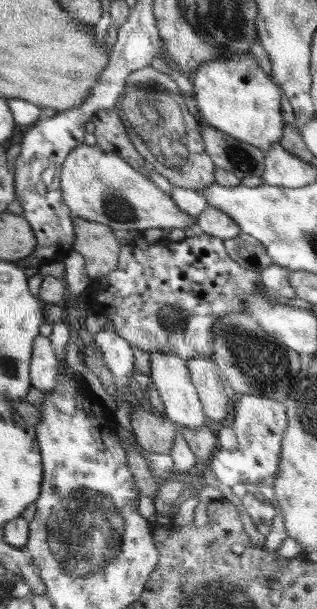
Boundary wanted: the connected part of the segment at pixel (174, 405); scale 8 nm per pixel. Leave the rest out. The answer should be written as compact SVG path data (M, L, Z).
M149 352L150 354L150 385L158 390L162 398L165 415L170 421L183 427L197 428L210 424L207 415L203 412L197 390L191 383L191 375L187 361L176 354L164 352Z

